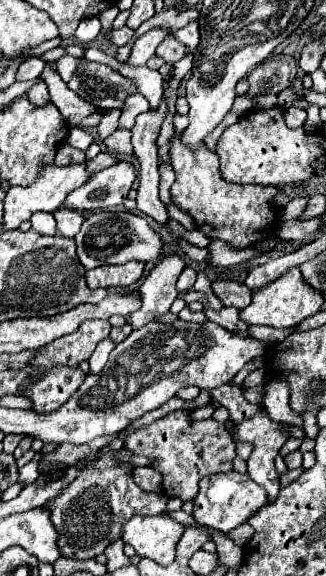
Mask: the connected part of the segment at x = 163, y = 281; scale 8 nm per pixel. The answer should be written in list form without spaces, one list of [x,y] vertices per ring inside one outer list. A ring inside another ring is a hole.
[[[166,256],[162,258],[146,276],[140,286],[142,294],[142,308],[128,318],[128,324],[138,330],[150,322],[158,322],[160,316],[170,312],[172,302],[176,300],[176,280],[186,268],[186,262],[180,256]]]

